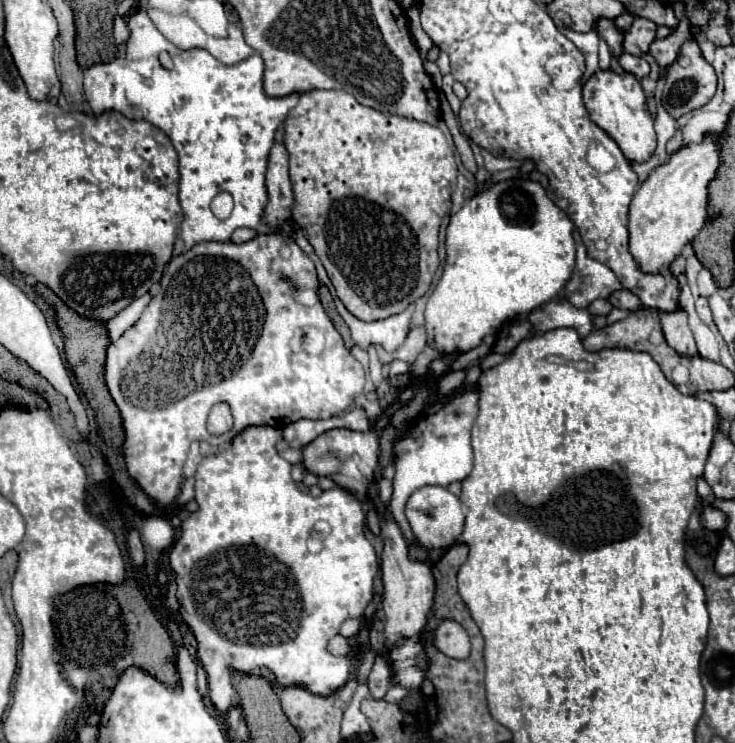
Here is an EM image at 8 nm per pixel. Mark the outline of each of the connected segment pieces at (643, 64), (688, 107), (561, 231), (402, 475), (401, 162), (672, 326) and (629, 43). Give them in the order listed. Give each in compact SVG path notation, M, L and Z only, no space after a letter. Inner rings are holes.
M620 54L620 66L626 70L626 72L630 72L630 74L634 74L636 78L644 78L644 76L648 76L650 74L650 66L648 66L648 62L642 58L642 56L632 56L632 54Z
M686 40L682 44L682 50L674 64L668 68L664 92L662 92L662 106L668 110L668 114L678 120L680 116L704 106L716 92L716 74L714 68L704 60L696 40Z
M510 178L478 192L456 214L452 214L446 230L448 256L444 274L426 304L428 344L446 354L472 350L506 320L528 314L560 296L574 268L576 250L572 230L572 220L546 196L546 190L538 182Z
M472 388L462 390L462 394L450 396L448 404L430 416L416 416L410 424L410 430L404 438L398 438L394 444L396 450L396 476L394 476L394 494L390 502L390 512L398 522L404 538L414 544L410 524L406 520L404 508L410 494L428 484L448 486L454 480L464 480L472 470L472 446L470 446L470 428L478 410L478 394Z
M312 90L312 92L306 92L300 96L298 106L284 120L284 146L290 154L290 180L292 180L292 188L294 188L294 196L296 196L292 216L298 222L298 226L302 228L308 242L314 246L314 252L320 258L322 266L326 268L328 278L330 278L332 286L336 288L336 296L342 300L346 310L364 322L374 322L374 320L384 320L388 316L400 314L402 310L408 308L408 304L412 304L420 296L424 296L428 292L432 276L440 264L438 252L436 252L438 228L440 228L442 218L450 212L450 194L456 186L456 176L458 176L454 152L448 146L440 128L430 126L426 122L396 118L390 114L380 114L378 110L368 110L366 106L360 106L350 94L344 94L342 90Z
M678 308L676 312L670 312L670 314L660 314L660 322L662 322L662 332L664 332L666 342L680 356L692 358L698 354L696 344L694 344L694 336L688 328L688 316L682 308Z
M634 18L630 30L624 34L624 52L632 54L646 54L650 42L654 40L654 32L658 26L654 26L648 20Z

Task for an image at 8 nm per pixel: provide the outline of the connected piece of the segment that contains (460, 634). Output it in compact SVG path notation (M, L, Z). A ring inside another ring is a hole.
M444 620L436 628L436 648L450 658L468 658L470 640L466 630L452 620Z

